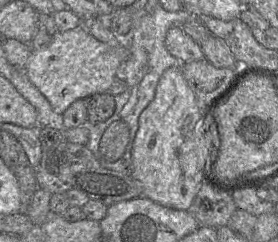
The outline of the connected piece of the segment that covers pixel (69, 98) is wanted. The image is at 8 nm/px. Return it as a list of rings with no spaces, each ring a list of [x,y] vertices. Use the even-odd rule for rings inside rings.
[[[81,26],[65,32],[58,31],[45,48],[31,49],[24,73],[48,100],[59,119],[74,101],[106,93],[120,74],[127,56],[127,41],[119,46],[110,46],[97,40]]]

